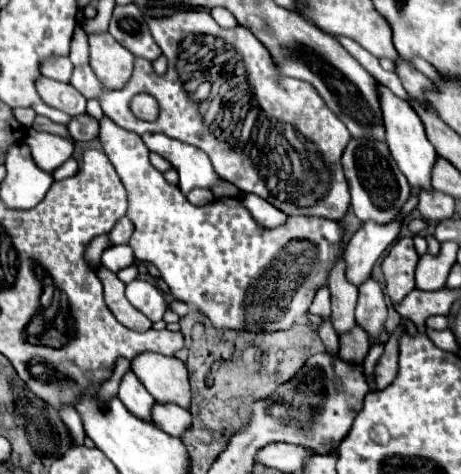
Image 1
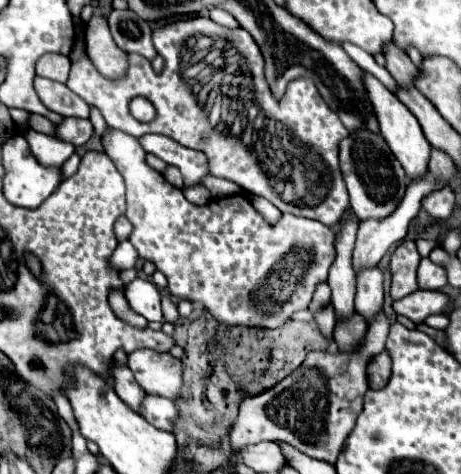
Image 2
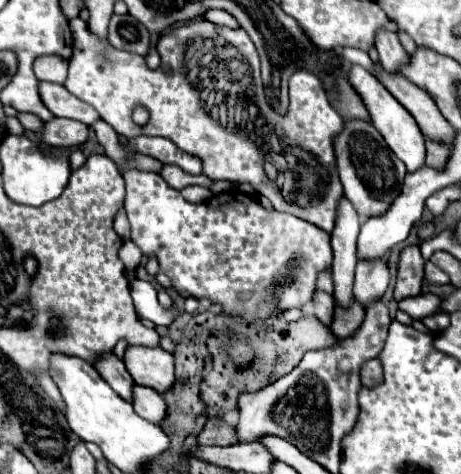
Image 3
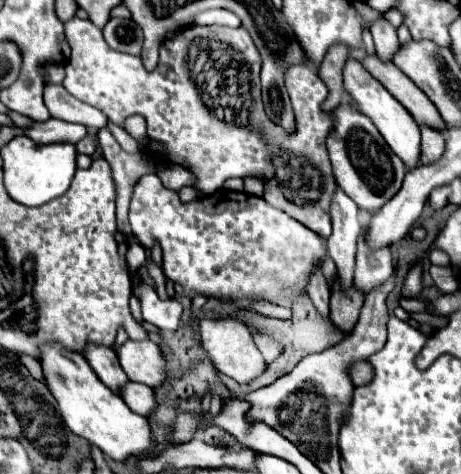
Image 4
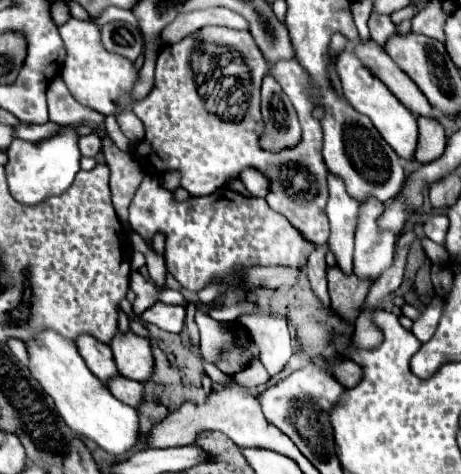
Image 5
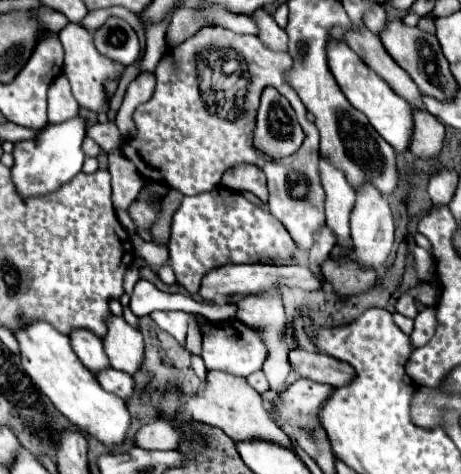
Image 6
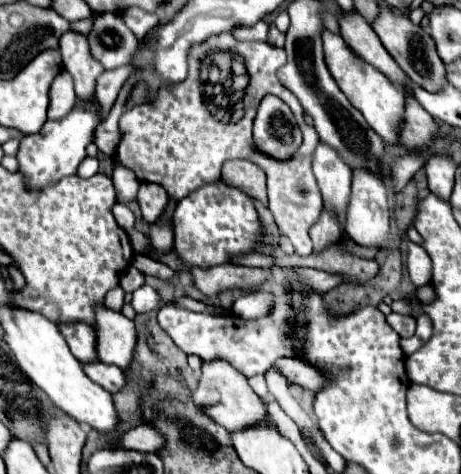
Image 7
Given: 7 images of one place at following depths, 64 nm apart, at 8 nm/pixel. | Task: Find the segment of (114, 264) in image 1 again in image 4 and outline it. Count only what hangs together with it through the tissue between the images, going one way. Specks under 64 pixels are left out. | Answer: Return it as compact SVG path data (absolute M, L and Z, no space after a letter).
M130 244L126 250L126 262L132 274L144 264L144 260L146 260L146 250L140 244Z

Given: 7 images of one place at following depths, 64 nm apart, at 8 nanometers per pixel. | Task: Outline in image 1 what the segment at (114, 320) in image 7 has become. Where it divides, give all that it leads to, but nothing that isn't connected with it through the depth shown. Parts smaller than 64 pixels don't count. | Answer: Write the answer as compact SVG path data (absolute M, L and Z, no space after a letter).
M144 352L132 360L132 372L160 404L178 404L190 408L192 388L188 370L178 358Z

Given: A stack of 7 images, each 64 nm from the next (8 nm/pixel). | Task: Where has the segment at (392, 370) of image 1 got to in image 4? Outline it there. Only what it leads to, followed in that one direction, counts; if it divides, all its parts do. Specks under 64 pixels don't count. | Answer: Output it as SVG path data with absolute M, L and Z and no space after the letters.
M360 360L356 362L352 368L350 368L350 376L352 376L352 382L354 386L364 386L364 384L370 384L372 382L372 364L368 364L368 360Z

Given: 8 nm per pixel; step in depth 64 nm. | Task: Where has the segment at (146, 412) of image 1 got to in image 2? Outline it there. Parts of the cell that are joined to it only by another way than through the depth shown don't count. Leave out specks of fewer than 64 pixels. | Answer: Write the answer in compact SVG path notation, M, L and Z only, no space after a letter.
M112 362L110 366L110 376L114 378L114 390L116 394L136 412L140 412L140 404L144 402L146 392L140 388L140 384L136 384L132 370L128 366L118 366L116 362Z

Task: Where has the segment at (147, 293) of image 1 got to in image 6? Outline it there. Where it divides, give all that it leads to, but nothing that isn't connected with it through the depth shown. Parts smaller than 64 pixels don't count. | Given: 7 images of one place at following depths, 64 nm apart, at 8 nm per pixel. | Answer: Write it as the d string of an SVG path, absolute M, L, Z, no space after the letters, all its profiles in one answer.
M156 310L150 314L152 320L166 330L168 334L172 334L182 346L186 340L186 332L188 332L188 314L186 312L168 312L168 310Z

